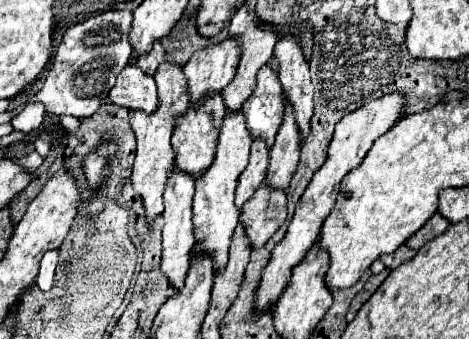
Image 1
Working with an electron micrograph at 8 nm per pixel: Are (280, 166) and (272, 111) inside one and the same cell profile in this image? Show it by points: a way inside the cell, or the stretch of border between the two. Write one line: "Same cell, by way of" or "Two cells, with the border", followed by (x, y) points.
Two cells, with the border (270, 148), (273, 146), (275, 137), (277, 136), (277, 131), (280, 129), (281, 123), (284, 119), (285, 99)

